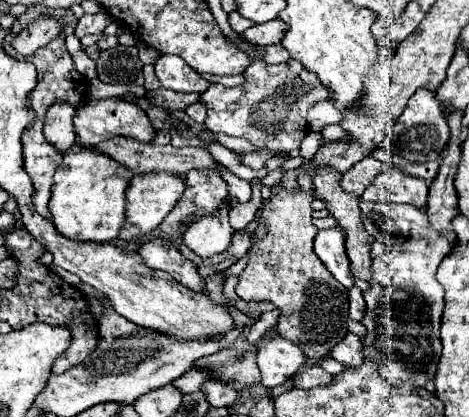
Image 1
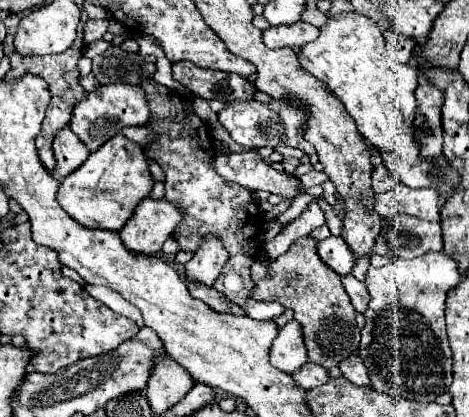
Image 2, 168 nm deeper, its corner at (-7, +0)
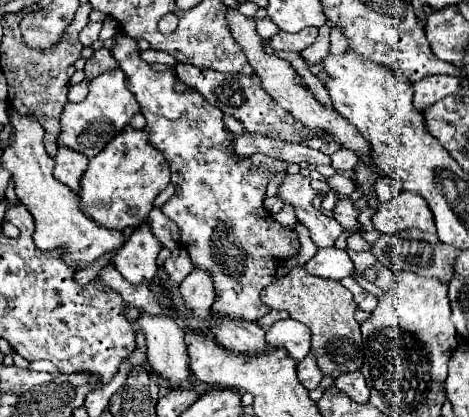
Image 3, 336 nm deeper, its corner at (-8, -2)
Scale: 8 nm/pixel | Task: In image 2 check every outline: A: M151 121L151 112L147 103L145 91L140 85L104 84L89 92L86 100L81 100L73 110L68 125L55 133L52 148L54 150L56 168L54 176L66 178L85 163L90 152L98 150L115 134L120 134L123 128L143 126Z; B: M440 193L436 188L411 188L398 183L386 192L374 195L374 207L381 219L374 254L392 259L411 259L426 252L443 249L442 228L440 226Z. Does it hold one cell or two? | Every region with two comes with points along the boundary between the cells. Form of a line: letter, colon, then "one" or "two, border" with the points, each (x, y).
A: two, border (68, 125), (79, 138), (90, 151)
B: two, border (382, 217), (391, 218), (402, 214), (409, 214), (423, 219), (439, 221)

